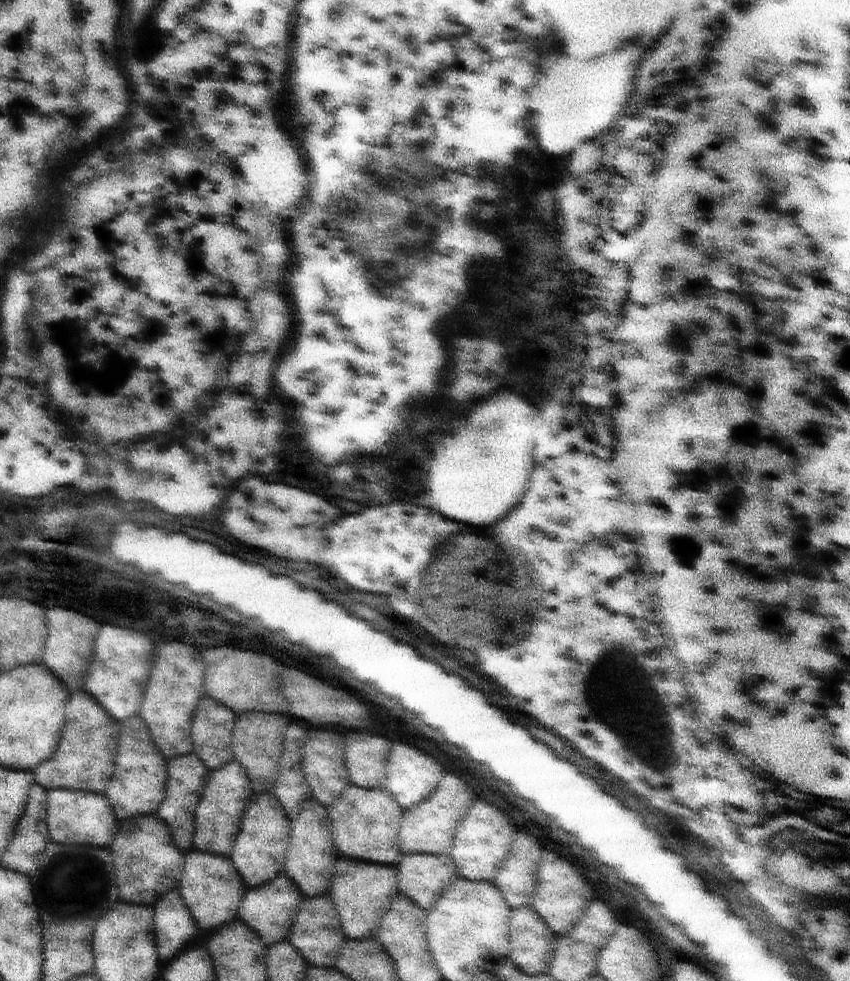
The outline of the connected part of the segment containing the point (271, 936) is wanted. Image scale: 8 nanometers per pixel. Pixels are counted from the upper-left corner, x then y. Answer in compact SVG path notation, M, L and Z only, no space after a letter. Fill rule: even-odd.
M285 873L278 875L278 878L266 883L266 886L250 889L249 894L246 894L245 900L242 901L239 920L254 927L258 934L263 934L263 937L267 938L266 946L279 942L289 942L290 933L297 922L302 905L305 904L306 897L293 878L288 877Z

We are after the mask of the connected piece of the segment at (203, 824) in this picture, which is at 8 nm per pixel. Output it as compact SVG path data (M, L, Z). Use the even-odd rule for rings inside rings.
M236 761L211 770L202 804L198 805L192 848L213 855L230 857L234 852L234 845L237 844L237 836L241 832L246 810L249 809L250 802L254 802L256 796L254 787L254 777L251 777L250 770L246 770L246 765Z

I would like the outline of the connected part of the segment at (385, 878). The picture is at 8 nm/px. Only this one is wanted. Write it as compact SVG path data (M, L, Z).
M348 857L338 859L338 874L334 877L332 897L338 902L339 913L346 925L348 939L376 939L379 928L384 924L386 913L394 906L394 899L402 896L398 865L388 866L368 861L358 861Z

